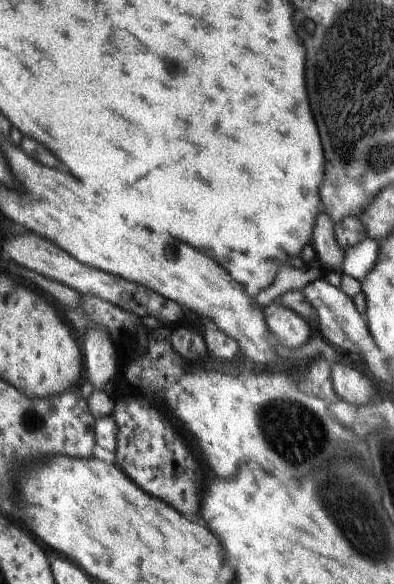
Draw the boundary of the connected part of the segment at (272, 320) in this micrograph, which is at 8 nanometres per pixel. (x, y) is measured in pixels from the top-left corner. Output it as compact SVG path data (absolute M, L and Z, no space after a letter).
M271 303L268 307L263 307L266 311L266 325L270 335L274 335L276 343L291 348L298 349L306 345L311 339L310 325L296 315L292 309L284 307L282 303Z

